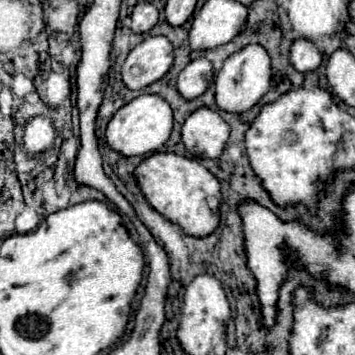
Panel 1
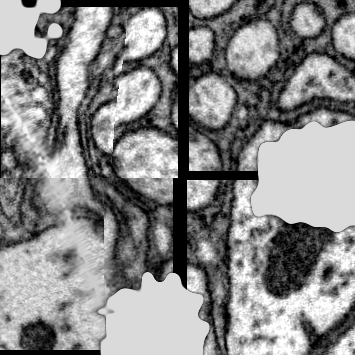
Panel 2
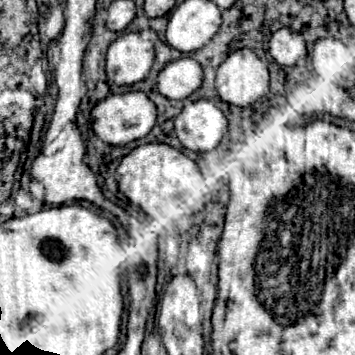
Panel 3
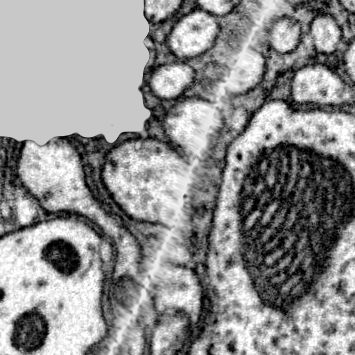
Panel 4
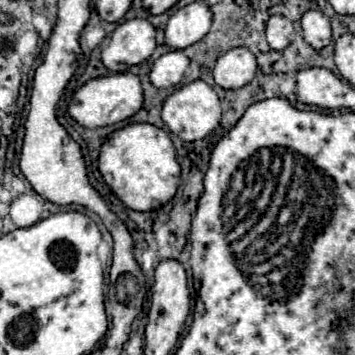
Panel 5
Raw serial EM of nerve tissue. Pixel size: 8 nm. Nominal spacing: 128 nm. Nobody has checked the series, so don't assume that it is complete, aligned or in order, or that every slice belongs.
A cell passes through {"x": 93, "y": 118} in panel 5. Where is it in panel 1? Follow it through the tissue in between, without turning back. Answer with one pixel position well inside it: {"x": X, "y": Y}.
{"x": 142, "y": 126}

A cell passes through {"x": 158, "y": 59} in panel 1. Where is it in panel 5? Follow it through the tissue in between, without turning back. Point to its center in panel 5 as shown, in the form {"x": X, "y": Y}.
{"x": 132, "y": 44}

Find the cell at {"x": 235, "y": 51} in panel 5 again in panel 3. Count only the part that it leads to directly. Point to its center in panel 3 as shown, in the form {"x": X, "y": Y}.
{"x": 243, "y": 78}

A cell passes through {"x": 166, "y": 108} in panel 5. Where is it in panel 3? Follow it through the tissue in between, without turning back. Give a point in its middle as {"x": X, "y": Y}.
{"x": 201, "y": 125}

